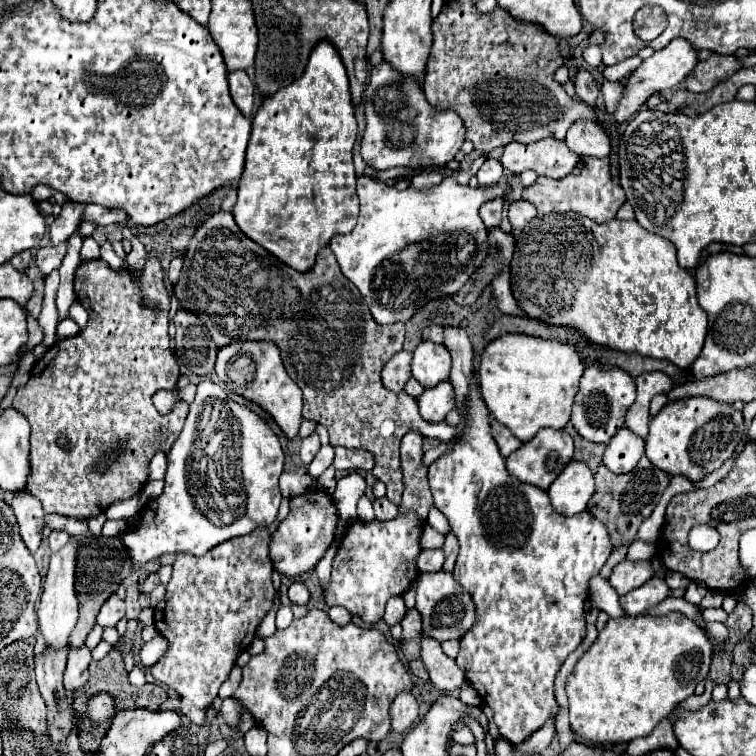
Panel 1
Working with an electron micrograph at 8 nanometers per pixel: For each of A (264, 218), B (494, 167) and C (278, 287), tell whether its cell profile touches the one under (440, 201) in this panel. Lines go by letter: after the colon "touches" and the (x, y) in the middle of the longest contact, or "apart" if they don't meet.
A: touches (357, 216)
B: touches (493, 184)
C: touches (360, 293)

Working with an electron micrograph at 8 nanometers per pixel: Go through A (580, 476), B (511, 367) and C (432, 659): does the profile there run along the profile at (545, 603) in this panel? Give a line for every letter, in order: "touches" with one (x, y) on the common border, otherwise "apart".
A: touches (557, 511)
B: touches (483, 400)
C: touches (462, 667)

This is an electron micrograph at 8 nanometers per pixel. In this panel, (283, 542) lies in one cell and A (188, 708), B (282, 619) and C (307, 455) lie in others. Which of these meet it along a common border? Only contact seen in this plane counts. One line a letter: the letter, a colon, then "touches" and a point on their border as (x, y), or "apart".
A: touches (268, 553)
B: apart
C: apart

